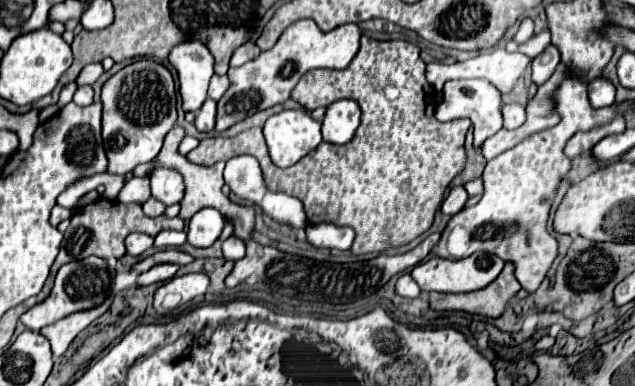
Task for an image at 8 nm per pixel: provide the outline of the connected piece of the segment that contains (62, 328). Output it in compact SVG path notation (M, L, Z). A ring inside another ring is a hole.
M111 295L105 303L101 303L101 307L93 307L93 311L77 311L73 315L67 315L65 319L59 319L57 323L51 323L49 327L43 327L41 333L49 339L51 343L51 351L53 357L61 357L69 343L87 327L91 325L99 315L103 315L111 305Z

